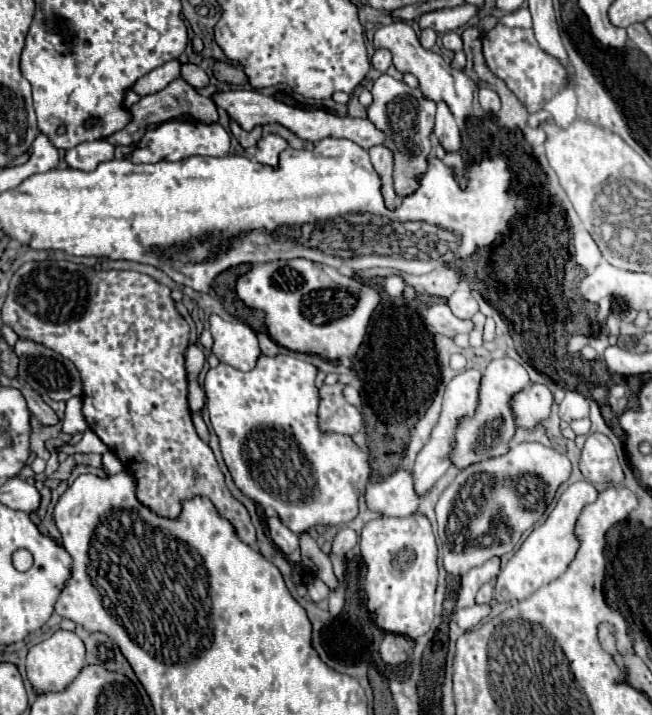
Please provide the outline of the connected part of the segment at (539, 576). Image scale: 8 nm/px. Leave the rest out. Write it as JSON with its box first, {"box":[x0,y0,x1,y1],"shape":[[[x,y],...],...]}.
{"box":[495,481,599,601],"shape":[[[579,481],[565,489],[557,507],[549,513],[547,521],[531,531],[531,535],[523,541],[523,545],[517,549],[517,553],[501,569],[497,583],[495,583],[497,601],[513,601],[513,599],[521,601],[521,599],[529,597],[531,593],[535,593],[541,585],[559,577],[569,567],[569,563],[573,561],[573,557],[577,555],[579,545],[581,545],[575,535],[577,519],[579,519],[581,511],[585,509],[585,505],[593,503],[593,499],[597,499],[597,497],[599,497],[599,491],[589,481]]]}

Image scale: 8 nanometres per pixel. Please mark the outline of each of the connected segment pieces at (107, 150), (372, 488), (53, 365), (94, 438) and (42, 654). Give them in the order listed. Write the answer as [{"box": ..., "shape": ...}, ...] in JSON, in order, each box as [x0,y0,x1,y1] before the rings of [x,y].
[{"box":[65,139,115,171],"shape":[[[101,139],[93,143],[79,143],[77,147],[69,149],[65,155],[65,163],[73,169],[95,171],[99,163],[113,159],[113,155],[115,155],[115,145]]]},{"box":[365,469,427,517],"shape":[[[397,469],[389,477],[377,483],[367,483],[365,501],[369,509],[377,511],[379,515],[393,515],[393,517],[405,517],[417,511],[421,501],[427,497],[417,495],[413,491],[413,473],[407,469]]]},{"box":[15,339,83,401],"shape":[[[19,339],[15,343],[15,355],[19,357],[19,367],[17,367],[17,373],[19,373],[19,379],[25,381],[27,385],[31,385],[37,393],[41,395],[47,395],[55,401],[67,401],[71,399],[73,395],[81,395],[83,393],[83,383],[81,383],[81,375],[77,371],[77,367],[61,357],[59,353],[55,353],[53,349],[47,349],[35,341],[27,341],[27,339]]]},{"box":[57,428,109,455],"shape":[[[88,428],[83,434],[82,440],[78,444],[72,446],[67,443],[59,447],[57,451],[72,455],[75,453],[103,454],[108,450],[109,448],[99,439],[99,437],[90,428]]]},{"box":[27,631,85,691],"shape":[[[55,631],[49,639],[33,645],[27,653],[27,677],[35,691],[63,691],[85,665],[85,645],[73,631]]]}]

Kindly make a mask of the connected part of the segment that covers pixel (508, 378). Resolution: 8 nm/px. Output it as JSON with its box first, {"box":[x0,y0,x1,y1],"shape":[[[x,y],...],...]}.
{"box":[451,359,529,469],"shape":[[[495,359],[489,363],[489,367],[483,373],[481,379],[481,391],[479,391],[479,407],[473,419],[463,419],[459,429],[457,429],[457,443],[451,453],[451,461],[459,467],[465,469],[471,463],[497,457],[509,451],[509,441],[515,435],[515,421],[509,409],[509,399],[515,395],[519,389],[529,385],[529,375],[521,363],[515,359]]]}

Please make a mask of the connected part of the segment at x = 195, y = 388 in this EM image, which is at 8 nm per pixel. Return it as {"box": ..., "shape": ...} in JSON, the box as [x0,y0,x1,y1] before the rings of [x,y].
{"box":[188,380,207,413],"shape":[[[192,380],[188,385],[188,403],[193,413],[199,413],[203,411],[205,403],[207,403],[207,395],[205,395],[205,389],[201,387],[197,380]]]}

